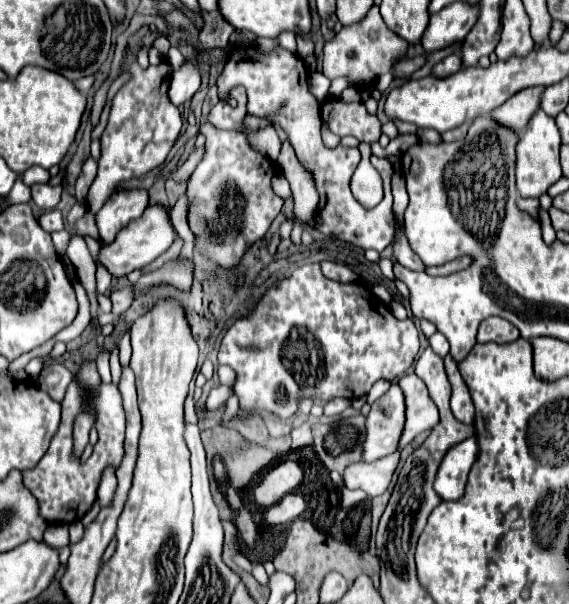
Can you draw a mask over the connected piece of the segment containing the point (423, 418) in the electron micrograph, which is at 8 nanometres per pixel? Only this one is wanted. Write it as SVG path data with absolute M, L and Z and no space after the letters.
M412 372L412 374L402 376L398 380L398 384L400 384L402 392L404 392L404 402L406 402L406 424L404 424L404 432L400 436L400 442L398 442L398 450L402 450L422 430L434 428L440 418L438 408L432 402L424 380L420 380Z

